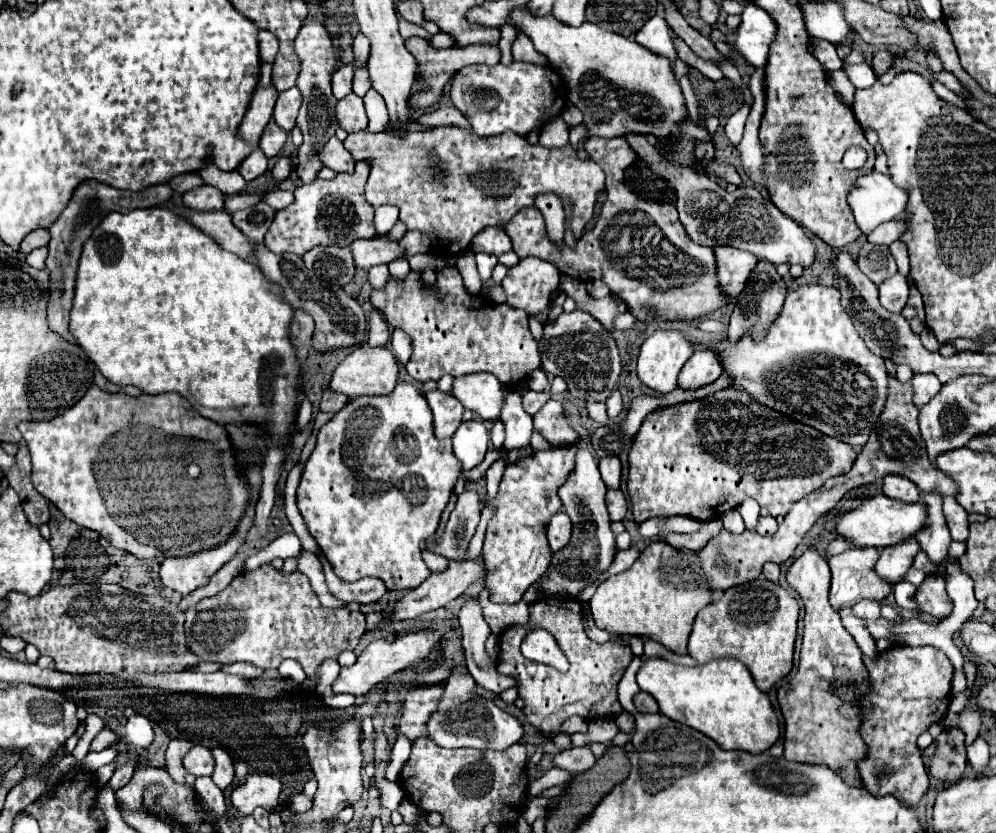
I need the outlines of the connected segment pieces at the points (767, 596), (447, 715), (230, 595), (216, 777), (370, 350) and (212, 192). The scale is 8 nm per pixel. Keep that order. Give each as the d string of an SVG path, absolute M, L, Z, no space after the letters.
M764 577L736 585L698 612L688 639L688 653L700 665L708 663L710 657L734 657L748 667L756 687L768 691L792 671L798 611L798 601L784 587Z
M458 673L448 677L444 695L440 699L438 711L428 719L428 737L440 747L474 747L474 749L496 749L504 751L510 745L518 743L524 729L522 725L494 701L474 693L474 679L470 673Z
M262 565L256 571L242 571L224 591L184 611L184 629L188 629L188 649L202 661L240 661L260 669L276 669L284 659L296 659L312 679L324 659L336 659L340 651L358 645L366 621L362 611L322 607L300 571L284 575Z
M212 749L212 757L216 761L216 769L212 773L212 781L220 787L226 789L232 783L234 777L234 767L232 767L232 759L224 749Z
M362 345L354 349L332 373L328 389L334 393L342 393L348 399L356 399L360 395L388 395L398 381L398 363L396 357L386 347L368 347Z
M200 185L194 187L190 191L186 191L182 195L182 201L186 207L190 209L198 209L198 211L212 211L212 209L222 209L222 193L212 187L212 185Z

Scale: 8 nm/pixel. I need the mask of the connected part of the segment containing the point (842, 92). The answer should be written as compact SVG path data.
M840 69L840 71L830 71L828 73L828 79L834 87L834 91L840 95L840 99L846 103L846 105L852 105L852 97L854 97L854 85L850 83L850 79L846 77L846 73Z

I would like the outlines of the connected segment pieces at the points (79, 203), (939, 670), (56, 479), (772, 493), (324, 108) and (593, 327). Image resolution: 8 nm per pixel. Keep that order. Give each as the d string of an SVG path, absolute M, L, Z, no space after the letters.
M84 181L76 187L70 203L60 213L60 217L54 221L54 225L48 227L50 231L50 243L48 243L48 257L46 257L46 269L50 273L50 301L48 301L48 325L54 333L64 337L66 341L74 343L74 337L68 331L68 313L72 307L74 297L74 279L76 279L76 267L80 259L80 251L84 241L90 237L92 229L110 213L110 211L132 211L138 207L156 207L164 203L172 195L172 189L168 185L150 185L142 191L120 191L114 187L108 187L100 181Z
M930 645L894 647L876 659L864 657L864 665L874 689L862 701L866 705L862 735L868 745L868 759L858 763L860 777L874 797L894 795L900 803L918 803L926 795L930 783L916 739L946 715L954 667L940 649Z
M92 385L66 413L50 421L24 421L18 429L32 455L34 487L70 521L98 531L114 547L140 559L178 557L222 543L234 531L232 527L250 497L246 481L236 475L224 427L196 413L178 393L130 397L126 393L106 393Z
M730 385L704 399L652 411L630 447L626 487L636 523L656 517L658 513L676 513L698 521L720 519L746 497L756 499L772 517L784 517L796 501L820 489L824 481L848 473L856 455L858 451L848 443L828 437L784 413L776 413L760 405L750 393L744 393L744 389Z
M304 23L298 37L294 39L294 51L300 59L300 73L296 79L298 89L304 95L298 119L296 119L296 127L302 131L304 135L304 143L298 149L298 163L296 163L296 173L300 175L302 183L310 183L316 179L316 173L322 169L322 163L318 159L318 151L320 147L328 141L328 137L334 135L334 131L338 129L336 117L334 117L334 105L336 99L330 91L330 77L338 67L338 59L334 55L334 47L330 41L328 31L324 29L322 23Z
M572 311L562 313L562 321L546 323L544 325L544 339L542 347L550 345L552 351L542 353L542 369L546 373L558 375L568 383L568 391L572 397L580 401L606 401L612 393L618 375L620 375L620 355L612 335L602 327L598 319L594 319L586 311Z

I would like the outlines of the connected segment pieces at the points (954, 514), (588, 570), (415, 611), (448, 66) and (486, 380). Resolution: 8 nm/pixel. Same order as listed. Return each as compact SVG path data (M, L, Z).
M954 497L944 499L944 515L946 515L946 523L948 523L952 539L966 543L966 539L968 539L968 513L962 509L962 505L958 505L958 501Z
M562 399L562 415L566 423L578 433L578 439L574 441L576 447L576 465L572 473L566 477L564 485L558 489L558 497L562 499L562 509L572 519L572 537L570 543L552 555L552 569L548 579L542 581L542 591L550 597L570 597L576 599L580 589L588 585L592 579L596 579L598 573L610 567L614 553L616 553L616 539L610 533L610 517L606 511L606 485L600 477L596 459L592 457L592 451L588 449L588 429L582 425L582 415L578 407L570 399Z
M448 561L444 573L432 573L416 589L410 589L394 607L396 619L414 619L426 611L444 607L448 601L464 595L464 591L476 583L484 581L488 569L476 561Z
M410 37L408 39L408 51L416 57L418 61L418 69L420 69L420 77L418 81L424 83L426 89L422 91L416 91L410 95L408 99L408 107L412 111L418 111L418 109L428 109L432 105L438 103L440 95L442 95L442 89L444 85L450 81L452 73L456 73L458 69L466 67L466 65L474 65L474 63L484 63L484 65L496 65L500 61L500 49L498 47L468 47L468 49L458 49L458 47L452 47L452 49L432 49L424 39L420 37Z
M472 373L454 379L452 395L482 419L496 421L508 389L492 373Z

